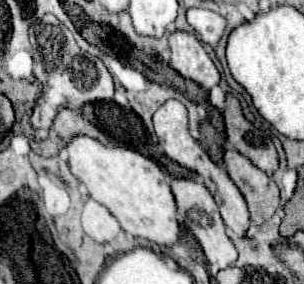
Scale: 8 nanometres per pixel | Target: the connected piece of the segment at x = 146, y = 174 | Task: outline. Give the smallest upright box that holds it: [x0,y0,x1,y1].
[67,136,179,244]

